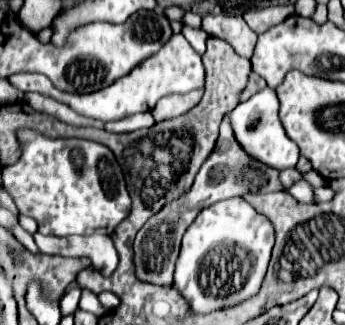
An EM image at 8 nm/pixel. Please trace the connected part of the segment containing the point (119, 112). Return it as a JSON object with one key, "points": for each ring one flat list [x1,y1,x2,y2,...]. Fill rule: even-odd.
{"points":[[174,34,170,38,170,42,160,50,160,54,154,54,152,58,148,58,146,62,136,66,128,76,116,80,108,88,102,88,102,90,96,90,90,94,70,94,70,92,56,90,56,86,52,86,52,82,48,82,48,78,44,78,42,74,20,74,18,88,22,92,46,94,46,96,70,106,72,110,76,110,82,116,108,122,108,120,122,120,122,118,126,118,130,114,138,114,138,112,150,112,162,96,186,94,200,86,204,86,202,58,200,58,200,54,196,54,196,50,188,44,188,40,182,34]]}

